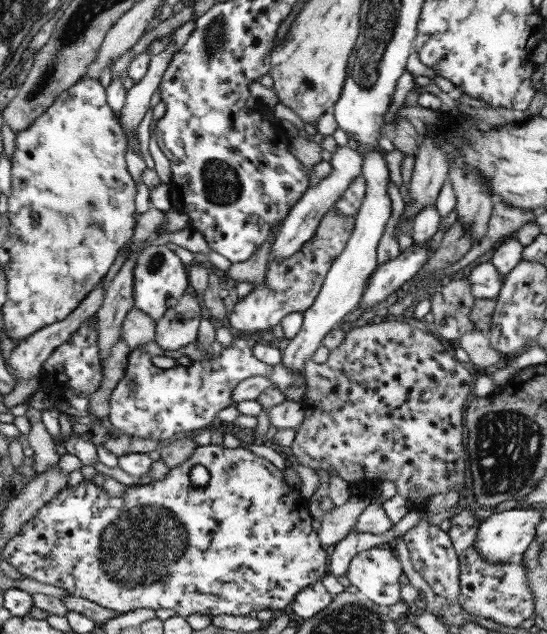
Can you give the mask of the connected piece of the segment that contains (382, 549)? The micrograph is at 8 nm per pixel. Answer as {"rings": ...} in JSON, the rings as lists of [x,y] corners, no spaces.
{"rings":[[[379,546],[358,554],[348,572],[349,580],[368,599],[393,608],[402,599],[400,576],[404,566],[392,546]]]}

